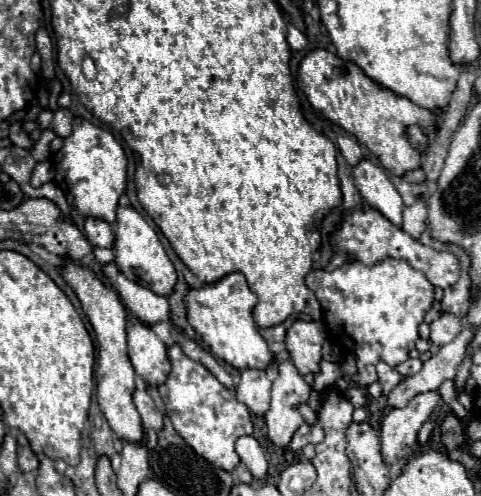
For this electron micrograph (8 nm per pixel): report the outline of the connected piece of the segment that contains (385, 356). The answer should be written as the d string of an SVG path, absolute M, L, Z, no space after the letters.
M386 258L376 266L346 262L332 272L312 270L306 276L306 286L321 304L332 341L356 356L358 374L354 374L352 380L360 386L376 380L374 366L380 360L390 366L408 360L408 352L418 340L418 326L434 300L434 286L426 276L410 268L404 260L394 258Z

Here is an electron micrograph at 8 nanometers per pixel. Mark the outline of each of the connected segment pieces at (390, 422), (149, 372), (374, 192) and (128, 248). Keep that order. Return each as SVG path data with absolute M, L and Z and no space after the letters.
M424 392L414 396L408 406L392 408L384 416L380 426L380 448L382 458L388 466L404 460L412 452L422 424L432 416L438 402L438 392Z
M136 322L128 328L128 356L146 384L158 386L166 380L170 372L166 344L146 324Z
M360 160L354 166L354 184L360 190L362 198L376 210L380 210L392 224L400 226L402 222L402 198L394 184L388 180L386 172L376 166L372 160Z
M118 206L114 236L116 236L114 254L116 254L116 266L120 268L120 272L126 278L130 278L132 282L136 282L160 296L168 296L176 284L176 272L174 272L170 258L166 256L154 228L134 208Z

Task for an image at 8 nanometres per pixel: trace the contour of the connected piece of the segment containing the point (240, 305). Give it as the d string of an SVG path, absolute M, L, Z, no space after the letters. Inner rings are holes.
M232 272L216 282L202 284L200 288L190 288L184 304L190 326L196 330L196 334L216 358L228 362L234 368L264 370L272 360L272 352L268 350L266 340L258 334L258 326L252 320L252 308L256 300L258 298L248 288L244 274Z

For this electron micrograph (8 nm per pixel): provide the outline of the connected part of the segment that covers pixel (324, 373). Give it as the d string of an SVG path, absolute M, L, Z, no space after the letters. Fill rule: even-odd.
M322 360L320 372L314 374L314 384L312 384L312 388L314 388L314 390L322 390L324 386L334 384L334 380L336 380L340 374L342 374L342 372L340 372L340 366L338 366L338 364Z

